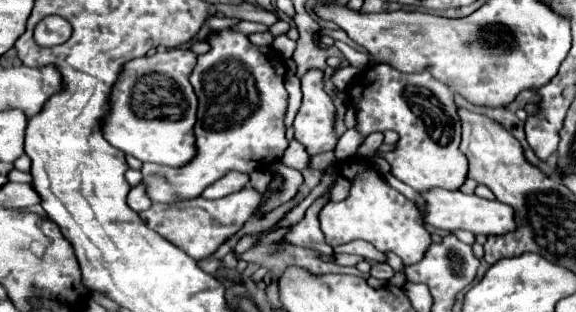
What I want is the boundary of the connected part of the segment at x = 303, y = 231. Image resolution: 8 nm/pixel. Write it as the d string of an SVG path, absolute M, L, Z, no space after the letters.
M330 189L308 207L304 219L302 219L300 223L296 223L296 225L292 227L292 231L290 231L284 239L292 241L292 243L296 243L296 245L300 245L300 247L310 247L310 249L314 249L314 251L318 251L318 253L332 255L334 251L332 251L330 245L326 245L324 235L322 235L322 231L320 231L320 223L318 223L318 211L320 211L328 201L330 201Z

